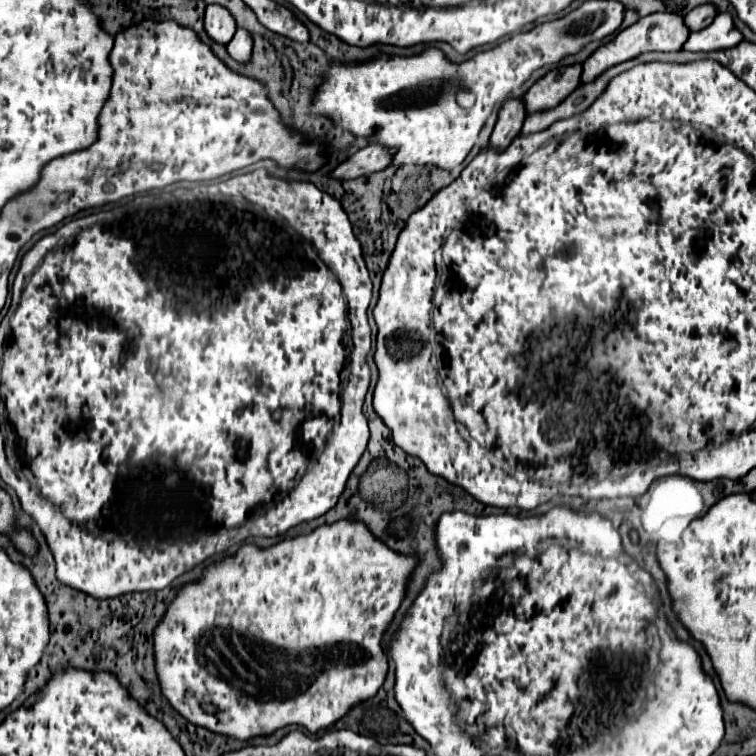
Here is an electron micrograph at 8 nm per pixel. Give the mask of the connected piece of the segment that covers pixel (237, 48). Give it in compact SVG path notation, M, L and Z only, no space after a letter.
M236 29L234 37L226 47L230 57L234 57L236 61L248 61L252 55L252 35L248 35L248 31L244 29Z

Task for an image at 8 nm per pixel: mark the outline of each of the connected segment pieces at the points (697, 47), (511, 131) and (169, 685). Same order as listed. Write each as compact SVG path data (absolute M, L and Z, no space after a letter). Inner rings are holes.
M718 13L718 17L702 31L690 33L684 49L686 51L716 51L736 47L744 37L734 27L730 13Z
M508 99L498 111L498 121L490 137L490 147L508 147L512 139L520 133L526 119L526 107L522 99Z
M340 519L336 523L320 525L308 535L282 539L266 549L258 549L254 543L242 545L236 551L236 555L208 565L198 581L182 585L176 593L176 599L168 605L168 611L154 629L152 633L154 661L156 661L156 673L160 679L162 695L184 719L192 721L198 727L212 729L214 733L220 733L224 737L234 737L238 741L248 741L252 737L266 737L286 725L302 725L310 733L334 725L336 721L346 717L352 707L374 697L382 687L388 673L388 657L382 651L382 635L386 633L388 625L394 619L394 613L398 611L402 599L406 597L406 585L416 565L418 565L416 555L396 555L396 551L384 547L384 543L376 539L368 531L368 527L364 527L364 523L356 523L350 519Z

